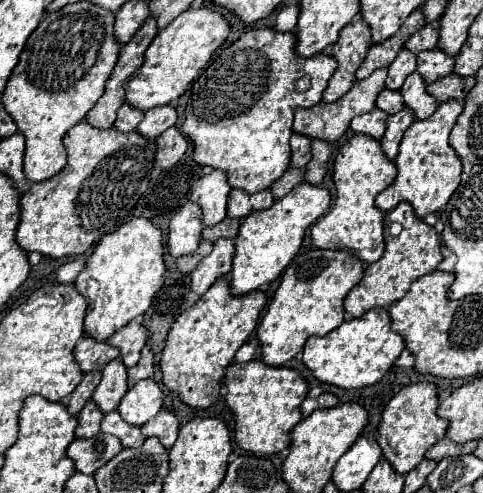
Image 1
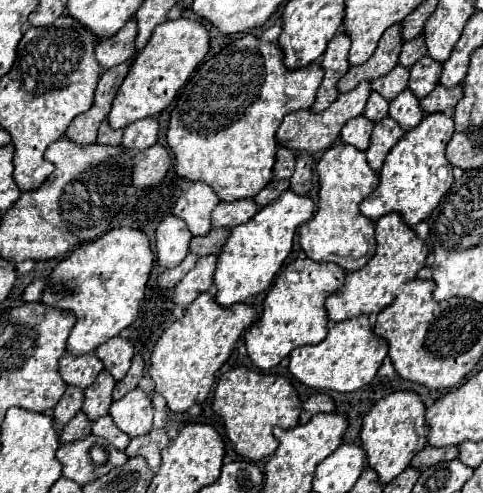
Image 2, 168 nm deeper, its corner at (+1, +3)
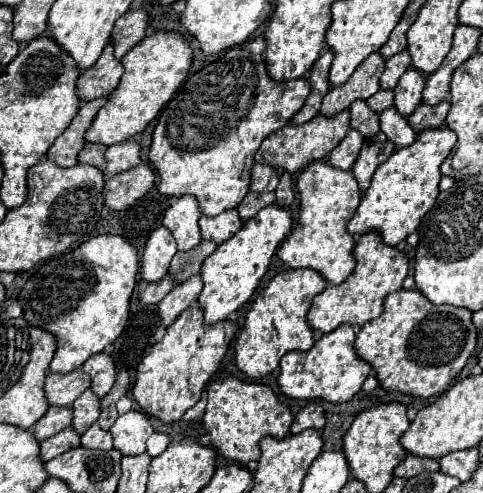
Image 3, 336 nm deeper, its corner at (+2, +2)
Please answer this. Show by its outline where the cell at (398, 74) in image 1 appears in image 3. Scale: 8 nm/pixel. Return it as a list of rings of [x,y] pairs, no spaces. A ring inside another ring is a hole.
[[[378,90],[378,94],[368,98],[368,106],[372,106],[372,110],[376,110],[378,114],[390,108],[392,104],[394,104],[394,90]]]

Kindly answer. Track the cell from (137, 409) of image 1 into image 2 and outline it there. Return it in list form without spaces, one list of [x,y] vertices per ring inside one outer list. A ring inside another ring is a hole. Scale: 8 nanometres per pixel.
[[[139,387],[129,391],[123,399],[115,401],[109,409],[113,423],[129,437],[147,435],[153,429],[151,399]]]

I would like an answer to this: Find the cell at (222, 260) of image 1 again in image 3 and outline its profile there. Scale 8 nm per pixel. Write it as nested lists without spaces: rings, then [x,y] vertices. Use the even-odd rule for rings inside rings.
[[[200,274],[188,278],[184,284],[178,284],[160,304],[158,304],[158,314],[162,318],[164,324],[172,324],[182,310],[186,310],[198,296],[202,290],[204,282],[200,278]]]

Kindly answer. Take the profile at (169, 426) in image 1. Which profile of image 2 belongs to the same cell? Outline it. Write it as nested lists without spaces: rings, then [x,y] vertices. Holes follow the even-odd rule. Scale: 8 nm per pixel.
[[[153,429],[151,433],[143,435],[143,437],[135,437],[131,439],[131,443],[127,445],[125,453],[127,457],[145,457],[149,469],[157,469],[161,463],[161,451],[169,445],[169,439],[165,435],[163,429]]]

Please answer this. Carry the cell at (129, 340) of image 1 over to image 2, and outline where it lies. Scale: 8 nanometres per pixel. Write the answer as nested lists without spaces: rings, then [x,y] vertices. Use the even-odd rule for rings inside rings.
[[[113,337],[105,345],[97,347],[95,355],[103,361],[105,369],[113,375],[115,381],[121,381],[125,373],[131,367],[131,357],[133,357],[133,345],[127,339]]]

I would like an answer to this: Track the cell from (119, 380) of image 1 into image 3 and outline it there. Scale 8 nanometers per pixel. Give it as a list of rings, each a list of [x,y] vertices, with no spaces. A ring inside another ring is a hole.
[[[88,388],[72,404],[72,410],[74,410],[72,426],[76,428],[76,432],[84,434],[98,420],[98,416],[100,416],[100,398]]]

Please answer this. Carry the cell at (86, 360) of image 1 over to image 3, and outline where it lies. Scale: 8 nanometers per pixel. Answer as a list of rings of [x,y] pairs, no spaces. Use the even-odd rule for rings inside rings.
[[[78,368],[66,374],[60,372],[48,372],[46,376],[46,396],[48,402],[54,406],[70,406],[84,390],[90,388],[92,378],[88,378],[88,374]]]

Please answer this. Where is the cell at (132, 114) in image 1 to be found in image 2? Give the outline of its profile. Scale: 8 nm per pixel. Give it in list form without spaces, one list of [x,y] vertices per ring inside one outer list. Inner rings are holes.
[[[103,121],[101,127],[99,127],[99,133],[97,133],[97,141],[95,143],[99,143],[99,145],[119,145],[121,143],[121,135],[123,135],[121,129],[115,131],[115,129],[109,127],[107,121]]]

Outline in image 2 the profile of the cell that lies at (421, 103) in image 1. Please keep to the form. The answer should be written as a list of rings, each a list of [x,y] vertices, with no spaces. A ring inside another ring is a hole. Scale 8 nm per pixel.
[[[405,89],[401,95],[397,95],[389,103],[389,117],[393,121],[397,121],[405,131],[417,127],[421,123],[421,119],[423,119],[419,99],[409,89]]]

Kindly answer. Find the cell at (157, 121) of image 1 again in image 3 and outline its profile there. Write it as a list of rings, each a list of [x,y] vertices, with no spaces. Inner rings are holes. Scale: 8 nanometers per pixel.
[[[128,138],[120,144],[114,144],[106,150],[106,168],[104,172],[108,176],[114,176],[118,172],[124,172],[132,166],[138,166],[142,160],[140,160],[140,144],[134,140],[134,138]]]

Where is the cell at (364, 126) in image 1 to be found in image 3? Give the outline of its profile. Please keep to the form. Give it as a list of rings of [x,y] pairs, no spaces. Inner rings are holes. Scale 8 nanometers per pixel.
[[[350,128],[348,134],[346,134],[346,138],[344,138],[344,140],[330,152],[328,160],[330,160],[336,168],[350,170],[352,164],[356,162],[358,154],[360,154],[362,144],[364,144],[364,136],[362,136],[358,130]]]

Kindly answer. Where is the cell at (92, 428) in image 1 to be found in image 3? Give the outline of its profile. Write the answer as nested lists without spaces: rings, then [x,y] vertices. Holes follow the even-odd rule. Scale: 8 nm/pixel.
[[[68,426],[62,432],[54,434],[52,438],[46,438],[44,442],[40,442],[40,450],[42,450],[40,456],[44,462],[48,462],[48,460],[64,454],[66,450],[72,450],[78,446],[80,446],[80,434],[72,426]]]

